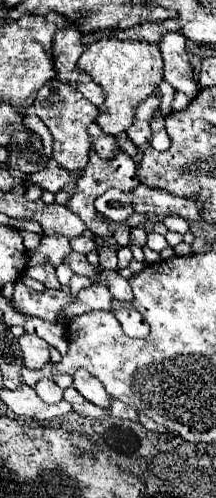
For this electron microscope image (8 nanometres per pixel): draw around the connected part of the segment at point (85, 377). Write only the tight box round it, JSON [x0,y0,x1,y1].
[73,371,111,407]

